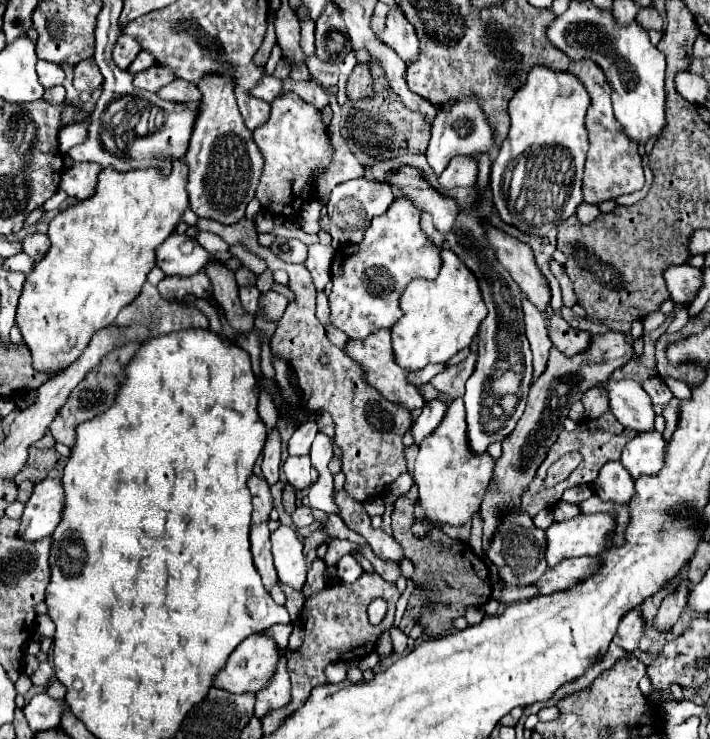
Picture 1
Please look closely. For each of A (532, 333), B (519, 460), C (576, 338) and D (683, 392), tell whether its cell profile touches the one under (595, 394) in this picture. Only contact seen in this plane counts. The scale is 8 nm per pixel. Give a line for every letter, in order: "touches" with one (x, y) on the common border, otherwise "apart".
A: apart
B: touches (588, 389)
C: apart
D: apart

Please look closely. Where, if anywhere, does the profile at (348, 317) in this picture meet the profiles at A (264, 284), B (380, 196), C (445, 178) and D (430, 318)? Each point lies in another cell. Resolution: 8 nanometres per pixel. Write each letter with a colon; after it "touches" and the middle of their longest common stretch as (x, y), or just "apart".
A: apart
B: touches (367, 226)
C: apart
D: touches (410, 281)

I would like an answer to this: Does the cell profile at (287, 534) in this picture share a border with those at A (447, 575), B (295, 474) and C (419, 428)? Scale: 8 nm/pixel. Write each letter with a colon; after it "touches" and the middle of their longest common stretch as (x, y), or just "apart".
A: apart
B: apart
C: apart

